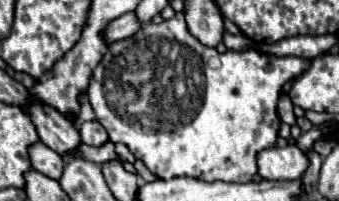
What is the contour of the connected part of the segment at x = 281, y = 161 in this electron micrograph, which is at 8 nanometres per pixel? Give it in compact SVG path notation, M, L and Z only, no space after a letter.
M287 144L285 148L271 146L257 154L257 174L265 180L297 180L307 166L309 166L307 156L295 144Z

